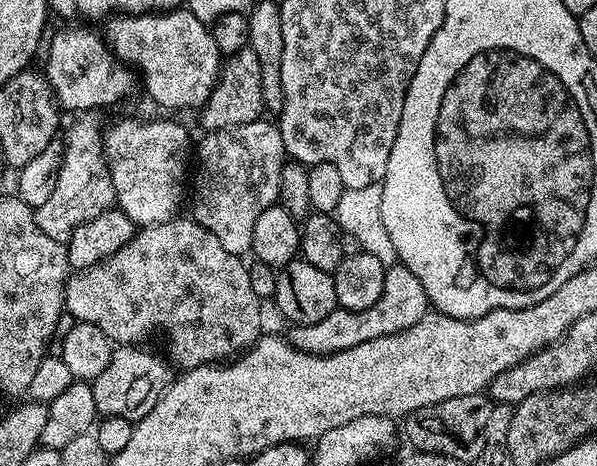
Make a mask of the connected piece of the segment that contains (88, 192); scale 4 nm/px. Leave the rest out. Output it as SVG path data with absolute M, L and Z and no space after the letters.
M92 116L81 118L84 119L69 128L68 135L63 135L62 172L58 174L58 184L54 184L50 200L34 210L38 228L42 228L46 236L63 243L67 243L74 228L86 224L86 220L94 220L94 216L102 216L102 212L117 205L114 184L111 182L111 168L105 153L105 135L100 135L100 126Z

